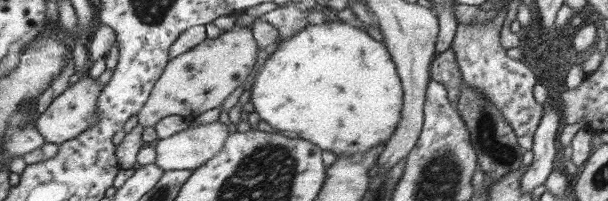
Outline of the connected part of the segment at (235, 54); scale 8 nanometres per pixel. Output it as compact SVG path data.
M235 22L230 30L221 32L217 38L206 38L199 45L173 58L164 68L158 86L137 113L138 124L144 128L154 127L165 116L179 114L189 117L195 108L198 115L217 108L249 76L257 60L257 53L258 46L251 26Z

